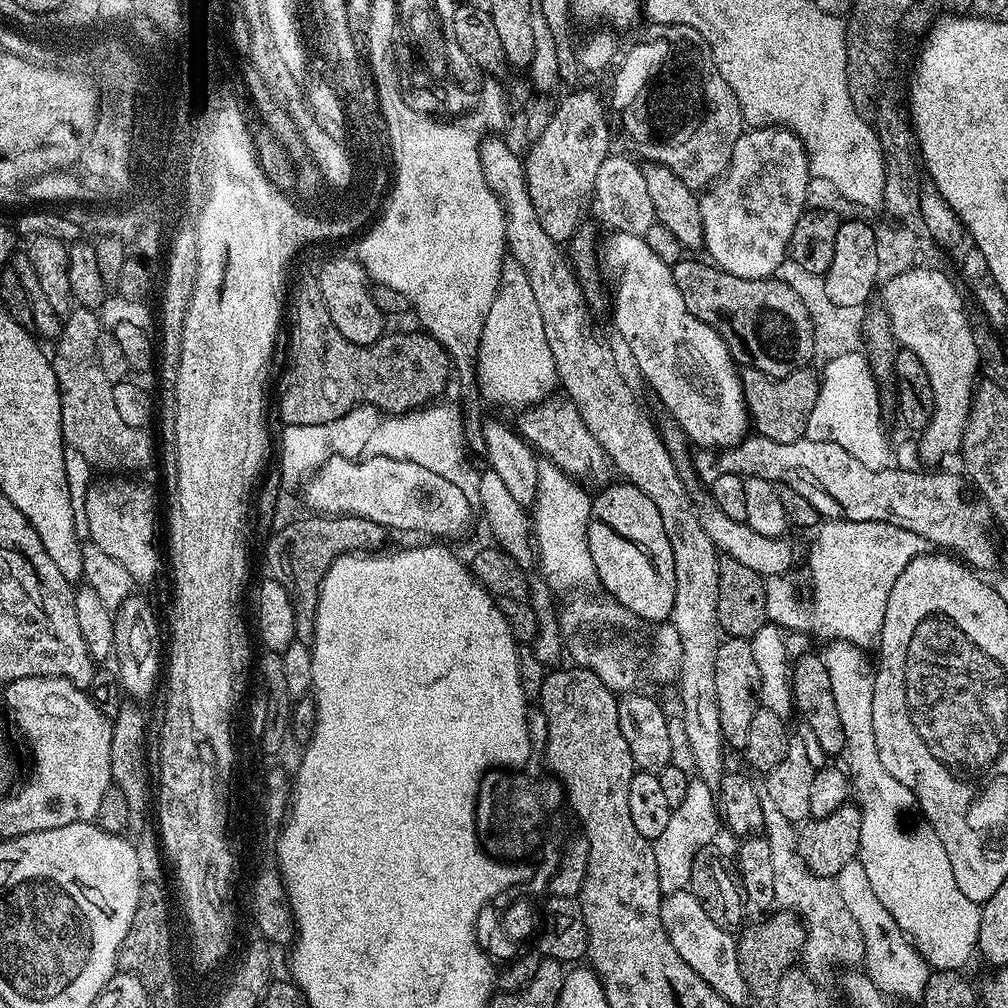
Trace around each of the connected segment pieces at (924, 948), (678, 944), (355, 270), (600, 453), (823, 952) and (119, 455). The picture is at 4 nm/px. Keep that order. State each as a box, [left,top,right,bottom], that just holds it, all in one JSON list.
[[823,640,981,969],[660,890,749,1006],[318,256,386,346],[519,394,610,482],[760,794,864,978],[51,307,152,474]]

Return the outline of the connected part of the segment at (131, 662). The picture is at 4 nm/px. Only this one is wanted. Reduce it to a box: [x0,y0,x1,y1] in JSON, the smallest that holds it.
[113,594,162,700]

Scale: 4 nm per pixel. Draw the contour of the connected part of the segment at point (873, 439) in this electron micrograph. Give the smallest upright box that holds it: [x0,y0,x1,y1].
[804,350,893,471]

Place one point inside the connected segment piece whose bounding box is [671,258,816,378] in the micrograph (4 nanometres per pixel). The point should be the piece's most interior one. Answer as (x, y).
(765, 325)

